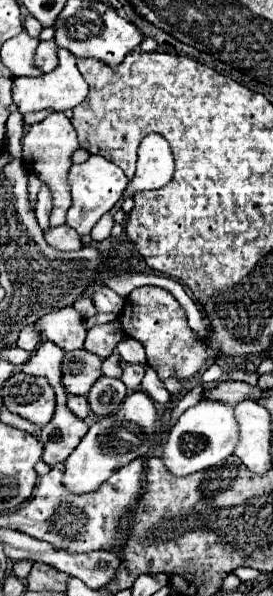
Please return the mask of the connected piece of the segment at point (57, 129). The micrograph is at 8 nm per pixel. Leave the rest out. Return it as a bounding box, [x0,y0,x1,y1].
[22,113,80,227]

